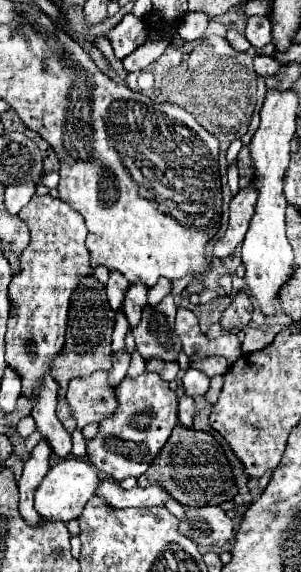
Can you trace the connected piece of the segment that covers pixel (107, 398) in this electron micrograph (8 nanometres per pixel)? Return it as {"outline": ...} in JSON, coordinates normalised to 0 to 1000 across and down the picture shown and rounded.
{"outline":[[[312,649],[306,656],[233,666],[219,701],[259,733],[259,750],[292,740],[332,740],[352,726],[379,722],[379,677],[359,673],[352,659],[359,649]]]}

